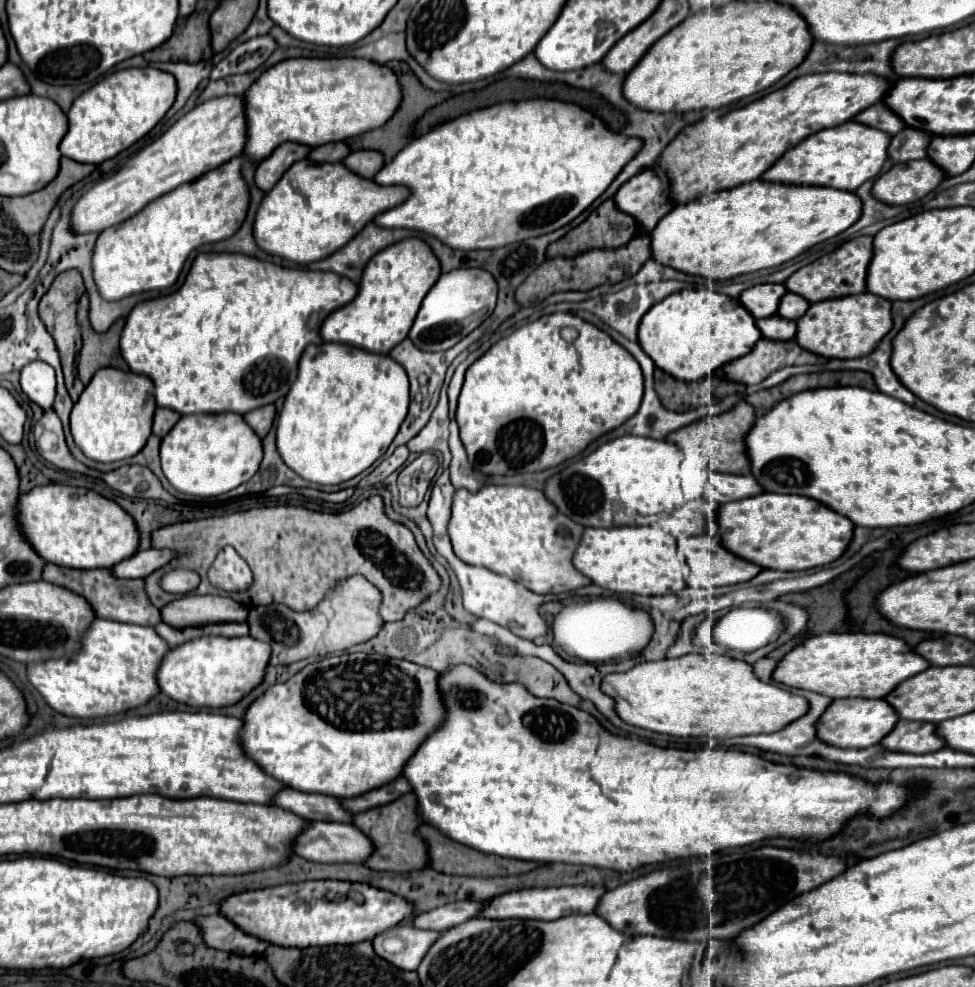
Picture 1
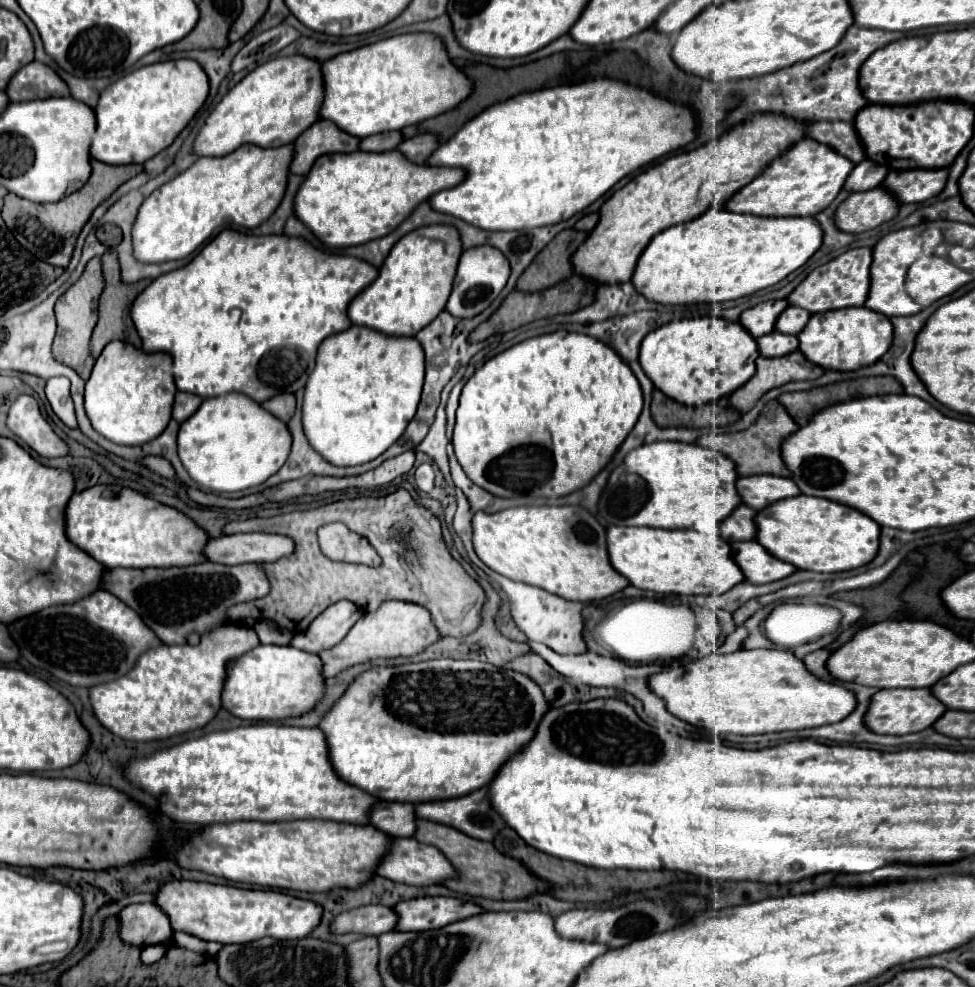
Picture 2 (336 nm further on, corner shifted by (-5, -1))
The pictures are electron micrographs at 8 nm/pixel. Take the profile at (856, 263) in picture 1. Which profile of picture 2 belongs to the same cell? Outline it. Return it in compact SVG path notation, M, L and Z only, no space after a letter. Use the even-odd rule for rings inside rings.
M853 248L833 258L831 262L815 268L787 298L791 306L809 310L811 314L863 306L869 294L869 266L871 266L871 248Z

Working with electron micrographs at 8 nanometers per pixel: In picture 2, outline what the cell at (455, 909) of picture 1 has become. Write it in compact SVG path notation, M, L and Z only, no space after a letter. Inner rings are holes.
M359 906L347 912L341 912L331 922L333 934L357 932L363 936L379 936L395 928L395 912L387 906Z

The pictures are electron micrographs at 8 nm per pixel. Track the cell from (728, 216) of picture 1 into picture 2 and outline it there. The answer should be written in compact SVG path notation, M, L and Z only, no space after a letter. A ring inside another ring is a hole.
M711 208L691 222L671 226L657 234L639 256L631 282L641 296L657 304L723 304L781 282L819 250L821 236L823 232L813 218L759 218Z

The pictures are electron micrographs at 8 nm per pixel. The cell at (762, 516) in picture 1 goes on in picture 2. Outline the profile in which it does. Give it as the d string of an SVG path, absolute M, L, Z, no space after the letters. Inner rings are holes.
M795 496L757 512L757 542L799 570L843 572L869 564L879 550L881 526L855 508L815 496Z

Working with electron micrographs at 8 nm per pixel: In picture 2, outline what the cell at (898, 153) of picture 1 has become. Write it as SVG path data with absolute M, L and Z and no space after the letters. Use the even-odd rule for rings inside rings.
M863 160L861 164L857 164L851 174L847 176L843 188L847 192L865 192L865 190L873 190L879 186L879 180L883 180L883 176L887 176L887 168L879 166L871 160Z

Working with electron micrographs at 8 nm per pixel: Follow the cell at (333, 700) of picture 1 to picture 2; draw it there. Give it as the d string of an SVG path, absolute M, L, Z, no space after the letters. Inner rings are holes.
M441 658L441 660L419 662L419 664L403 664L403 666L395 666L395 668L379 666L379 668L371 668L367 672L363 672L347 688L343 698L339 698L337 704L327 712L327 716L325 716L325 720L321 720L319 728L327 736L333 768L345 782L381 798L381 800L419 804L419 802L427 802L427 800L447 800L447 798L455 798L455 796L465 796L465 792L475 792L477 788L487 786L499 772L499 766L503 766L511 756L515 756L519 750L523 750L525 744L529 744L529 740L533 740L535 730L539 728L547 710L549 710L549 704L543 696L543 690L529 676L525 676L521 672L499 668L499 666L477 662L477 660Z

